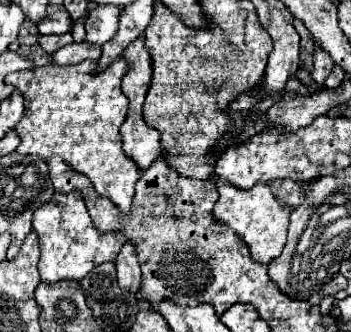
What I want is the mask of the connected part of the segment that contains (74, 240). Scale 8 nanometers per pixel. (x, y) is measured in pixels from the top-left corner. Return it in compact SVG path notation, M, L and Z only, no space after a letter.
M79 192L53 194L53 198L45 206L39 206L39 210L35 210L33 230L37 232L39 246L41 246L39 274L43 282L57 282L65 278L81 280L95 266L115 260L119 250L127 242L125 236L119 232L111 234L111 232L99 232L95 228L87 212L85 200Z

